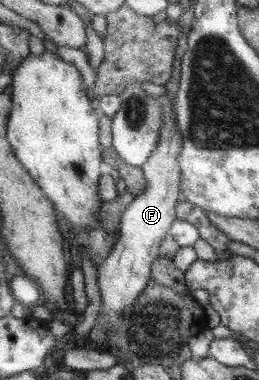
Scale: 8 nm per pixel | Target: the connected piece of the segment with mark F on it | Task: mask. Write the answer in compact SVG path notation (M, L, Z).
M166 94L158 98L163 111L164 123L159 129L159 142L151 158L141 167L144 170L147 186L144 193L135 196L134 203L122 216L118 227L118 238L112 244L110 257L99 268L99 283L95 286L98 295L104 299L104 315L108 315L108 327L120 321L122 312L136 301L141 291L147 288L152 279L152 261L160 257L160 246L169 235L177 220L176 206L183 200L183 169L180 156L184 149L184 136L179 126L177 99L173 102Z

